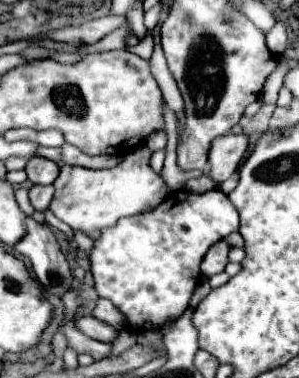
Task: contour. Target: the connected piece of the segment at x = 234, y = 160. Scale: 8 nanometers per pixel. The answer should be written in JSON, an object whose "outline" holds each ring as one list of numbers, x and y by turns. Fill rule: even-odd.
{"outline":[[224,134,216,138,208,152,208,176,214,182,224,182,226,178,230,178,236,172,246,148,246,134]]}

